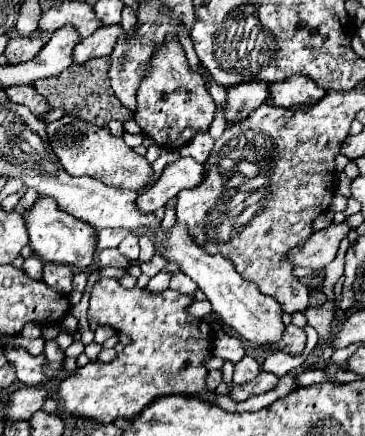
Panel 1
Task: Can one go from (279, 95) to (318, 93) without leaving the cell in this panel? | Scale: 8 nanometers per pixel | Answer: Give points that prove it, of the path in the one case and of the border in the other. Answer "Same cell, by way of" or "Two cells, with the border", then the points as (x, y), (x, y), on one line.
Same cell, by way of (294, 89)

